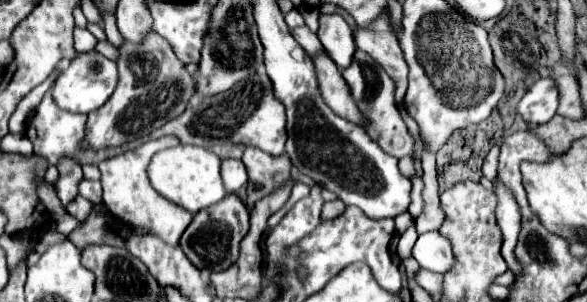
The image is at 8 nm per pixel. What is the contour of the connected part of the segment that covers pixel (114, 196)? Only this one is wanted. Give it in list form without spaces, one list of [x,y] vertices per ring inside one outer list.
[[[162,136],[158,140],[150,140],[134,150],[128,150],[120,156],[108,158],[98,164],[98,168],[102,172],[102,188],[104,188],[102,202],[108,206],[112,216],[116,216],[118,220],[122,220],[124,224],[130,224],[130,226],[148,228],[152,234],[158,234],[164,242],[168,242],[172,246],[178,244],[180,234],[184,234],[184,230],[188,228],[194,214],[190,214],[188,210],[184,210],[184,208],[176,206],[174,202],[166,200],[164,196],[160,196],[148,182],[146,166],[158,150],[164,150],[164,148],[170,148],[176,144],[180,144],[176,138]]]

